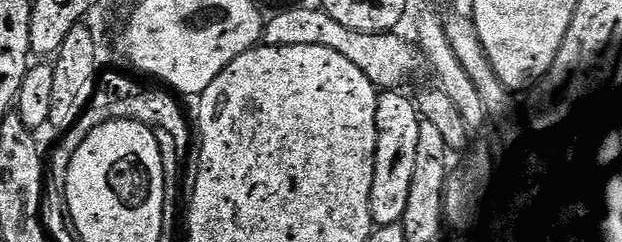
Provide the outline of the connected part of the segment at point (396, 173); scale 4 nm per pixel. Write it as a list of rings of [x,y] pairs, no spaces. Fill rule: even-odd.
[[[384,89],[379,92],[376,101],[376,156],[369,191],[372,222],[376,225],[401,222],[412,180],[414,145],[418,141],[421,115],[415,102],[400,93],[396,89]]]

